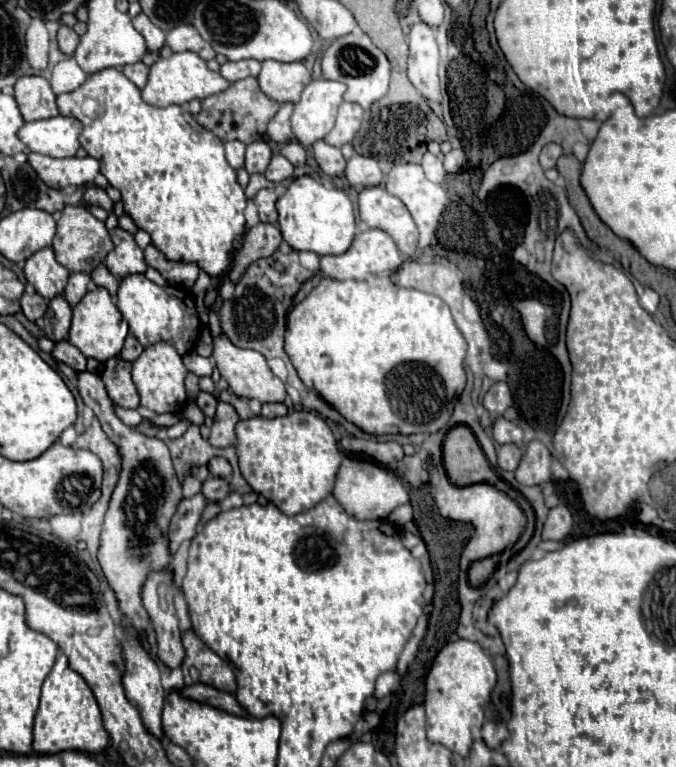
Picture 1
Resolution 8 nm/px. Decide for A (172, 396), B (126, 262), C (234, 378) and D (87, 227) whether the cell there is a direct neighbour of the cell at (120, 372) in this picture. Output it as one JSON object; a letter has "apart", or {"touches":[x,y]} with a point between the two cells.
{"A":{"touches":[135,385]},"B":"apart","C":"apart","D":"apart"}

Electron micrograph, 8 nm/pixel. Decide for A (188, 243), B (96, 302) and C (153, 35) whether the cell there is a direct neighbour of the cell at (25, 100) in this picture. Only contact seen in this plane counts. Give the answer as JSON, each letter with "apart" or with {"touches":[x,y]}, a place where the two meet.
{"A":{"touches":[56,105]},"B":"apart","C":"apart"}

